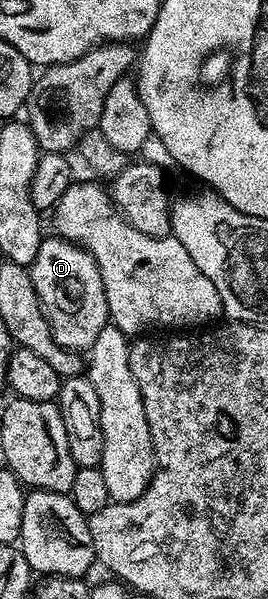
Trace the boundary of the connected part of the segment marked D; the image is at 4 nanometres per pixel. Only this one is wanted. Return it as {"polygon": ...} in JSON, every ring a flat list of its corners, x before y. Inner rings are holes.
{"polygon":[[60,236,46,237,42,241,39,252,35,256,32,266,28,267,31,280,35,284,35,292,39,296,42,307,47,311,47,317,52,325,58,344,64,350,74,352,88,351,94,340,103,332,103,328,110,325,107,296,103,288,103,276,99,276,99,268,95,260,81,246]]}

